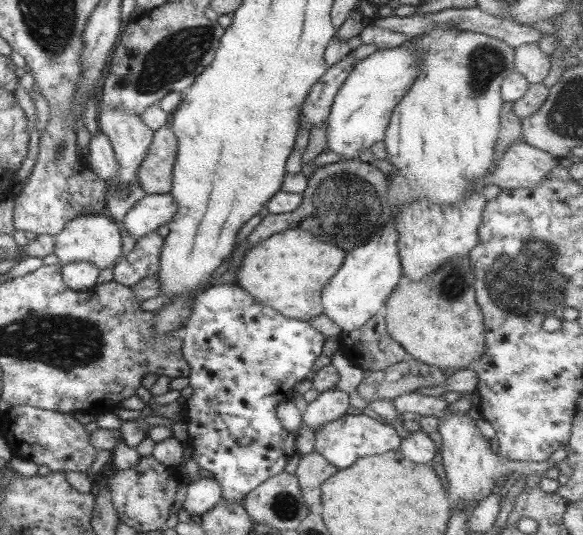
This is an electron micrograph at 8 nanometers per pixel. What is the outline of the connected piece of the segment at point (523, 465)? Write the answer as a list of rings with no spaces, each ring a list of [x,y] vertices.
[[[450,412],[445,416],[442,415],[436,438],[439,441],[439,452],[443,459],[442,464],[448,481],[448,493],[454,501],[452,505],[461,512],[471,511],[479,501],[482,501],[492,491],[496,481],[504,475],[517,471],[521,475],[538,475],[538,477],[544,478],[548,469],[553,466],[559,468],[559,463],[555,464],[550,460],[519,462],[503,459],[492,451],[489,441],[481,435],[481,431],[476,426],[476,420],[467,413],[460,415]]]

